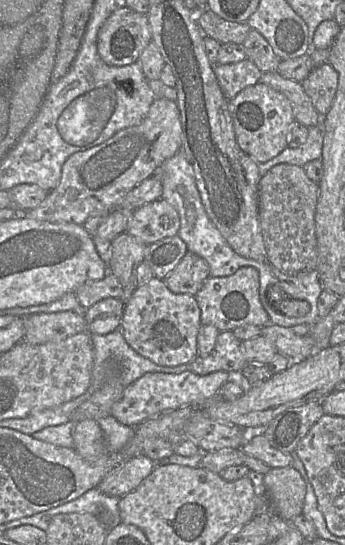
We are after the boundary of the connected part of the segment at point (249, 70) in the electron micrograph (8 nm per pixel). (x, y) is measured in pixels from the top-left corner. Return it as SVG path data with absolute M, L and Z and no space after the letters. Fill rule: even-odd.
M248 58L231 64L215 64L214 73L226 99L231 100L248 86L259 82L261 70Z

